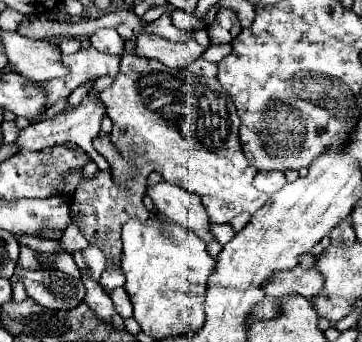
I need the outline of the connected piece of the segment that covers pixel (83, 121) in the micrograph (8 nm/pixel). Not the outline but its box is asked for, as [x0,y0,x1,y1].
[16,98,108,170]

